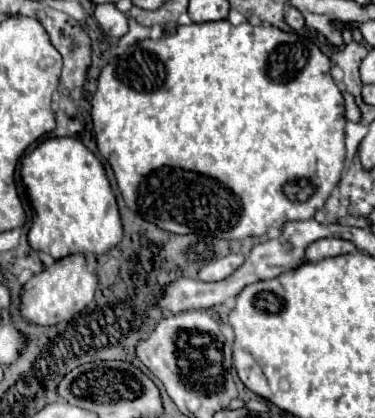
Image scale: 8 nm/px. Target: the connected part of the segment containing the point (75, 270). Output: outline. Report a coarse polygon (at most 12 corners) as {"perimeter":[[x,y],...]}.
{"perimeter":[[82,254],[34,274],[22,288],[28,322],[52,326],[82,312],[98,276]]}

